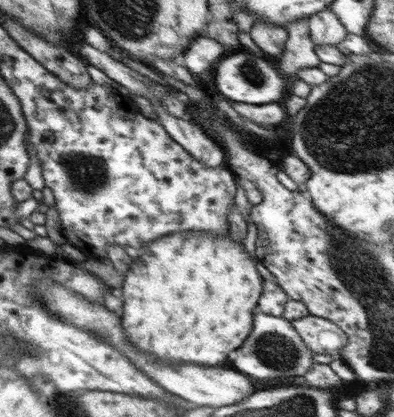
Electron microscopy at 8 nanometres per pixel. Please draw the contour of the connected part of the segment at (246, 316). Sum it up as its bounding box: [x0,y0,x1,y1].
[121,230,264,366]

